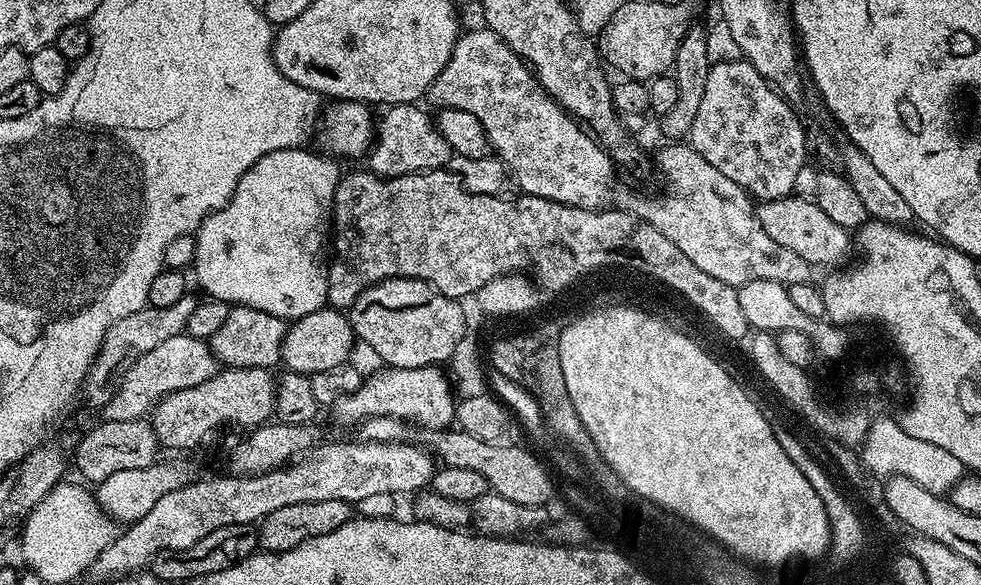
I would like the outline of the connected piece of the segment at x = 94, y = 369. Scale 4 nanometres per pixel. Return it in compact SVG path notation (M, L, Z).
M189 294L178 298L174 306L162 306L161 308L146 306L134 314L126 314L126 318L118 318L118 322L114 322L114 326L106 330L102 338L102 346L94 362L88 367L88 377L84 380L82 389L83 399L88 399L96 410L103 410L110 402L110 398L114 398L124 373L139 356L154 350L154 346L160 345L161 342L166 342L166 338L174 338L187 329L190 314L194 314L198 303L197 297L194 298L194 296Z

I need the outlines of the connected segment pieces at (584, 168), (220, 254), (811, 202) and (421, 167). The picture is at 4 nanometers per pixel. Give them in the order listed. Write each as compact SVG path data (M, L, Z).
M486 26L479 27L456 37L450 62L446 62L446 66L442 66L442 74L434 78L426 93L427 99L432 99L437 109L453 108L474 114L474 118L478 118L478 122L482 122L486 130L491 151L503 159L515 187L517 184L520 187L517 189L523 195L546 198L575 208L603 209L614 192L612 157L600 147L596 137L585 130L575 116L569 116L549 96L522 57L514 54L514 50L510 50L510 46L506 46L506 42L498 38L498 34L494 34Z
M307 147L274 150L238 182L230 202L218 212L210 212L194 235L196 238L196 280L213 300L224 300L229 306L243 306L274 314L286 322L314 314L328 304L328 269L324 239L329 239L332 199L342 175L337 161L325 158Z
M793 194L777 200L766 200L756 208L756 217L762 222L762 230L766 230L766 234L770 234L774 242L778 242L778 246L786 246L786 250L794 250L794 254L798 254L798 258L806 258L808 264L813 266L821 264L822 267L828 268L827 270L832 270L845 263L843 260L848 256L848 244L850 248L849 229L838 226L838 222L833 222L822 211L822 206L816 204L815 199Z
M419 103L393 104L387 109L384 117L379 117L374 128L372 147L367 153L367 167L377 176L401 176L411 172L429 172L442 168L452 159L452 147L442 138L436 128L436 121L431 115L420 109Z

